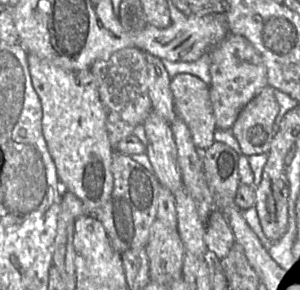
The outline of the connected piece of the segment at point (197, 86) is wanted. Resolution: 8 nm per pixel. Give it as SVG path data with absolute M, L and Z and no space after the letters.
M179 73L170 81L174 106L190 130L193 143L200 151L214 142L216 118L210 99L210 86L199 77Z

